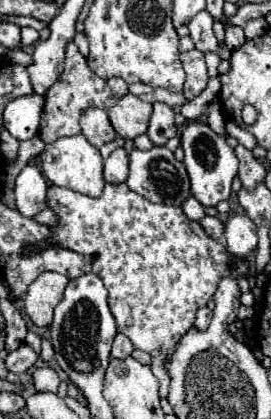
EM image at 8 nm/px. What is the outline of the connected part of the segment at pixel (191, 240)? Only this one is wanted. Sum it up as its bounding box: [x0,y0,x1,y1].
[48,183,248,397]

